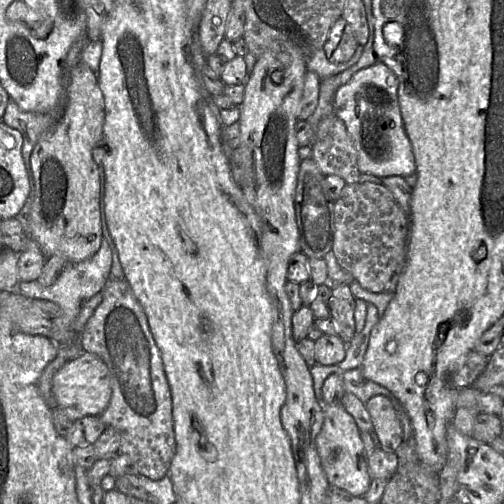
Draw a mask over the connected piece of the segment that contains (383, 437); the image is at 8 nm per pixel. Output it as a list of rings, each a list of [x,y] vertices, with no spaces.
[[[383,396],[371,397],[365,404],[378,436],[380,447],[395,452],[402,443],[403,428],[391,401]]]

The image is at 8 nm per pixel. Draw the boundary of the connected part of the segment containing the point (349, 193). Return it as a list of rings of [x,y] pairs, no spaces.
[[[346,184],[333,203],[334,238],[332,251],[342,269],[350,273],[364,289],[385,292],[400,261],[407,236],[407,220],[404,211],[393,194],[382,184]]]

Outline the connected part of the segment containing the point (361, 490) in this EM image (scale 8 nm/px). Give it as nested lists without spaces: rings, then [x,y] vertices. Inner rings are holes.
[[[322,403],[322,409],[324,423],[316,437],[316,447],[327,480],[330,486],[345,490],[355,497],[363,497],[370,488],[371,478],[360,430],[342,404]]]

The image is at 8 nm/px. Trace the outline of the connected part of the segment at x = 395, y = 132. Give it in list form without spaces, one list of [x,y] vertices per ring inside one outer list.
[[[377,62],[357,72],[336,91],[333,107],[334,114],[344,122],[357,151],[361,174],[379,178],[405,178],[416,172],[414,153],[404,128],[398,100],[398,80],[386,65]]]

